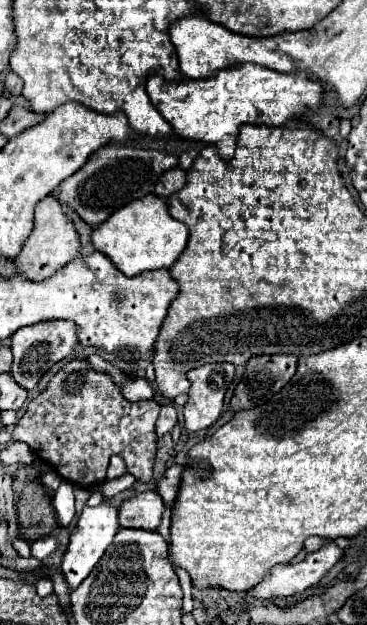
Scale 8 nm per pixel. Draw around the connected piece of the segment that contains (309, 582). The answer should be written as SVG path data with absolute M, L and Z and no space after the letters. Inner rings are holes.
M328 541L320 551L306 555L306 559L296 563L296 565L276 565L254 589L248 591L246 599L272 601L272 599L284 599L284 597L292 597L296 593L302 593L302 591L310 589L312 585L316 585L338 563L340 557L342 557L342 549L338 549L334 541Z

